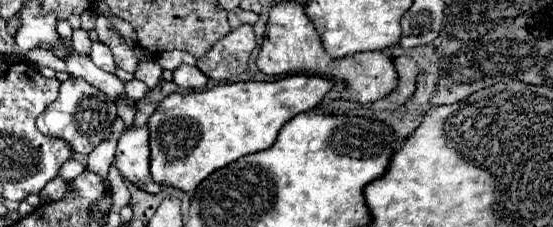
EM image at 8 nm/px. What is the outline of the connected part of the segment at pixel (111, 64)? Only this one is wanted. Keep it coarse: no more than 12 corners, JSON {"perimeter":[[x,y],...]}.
{"perimeter":[[99,42],[91,46],[91,60],[105,72],[115,72],[111,50]]}

